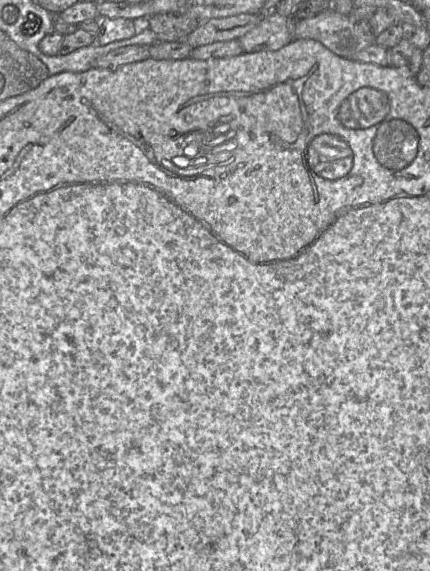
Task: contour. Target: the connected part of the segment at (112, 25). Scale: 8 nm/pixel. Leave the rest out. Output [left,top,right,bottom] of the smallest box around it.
[95,18,150,45]

